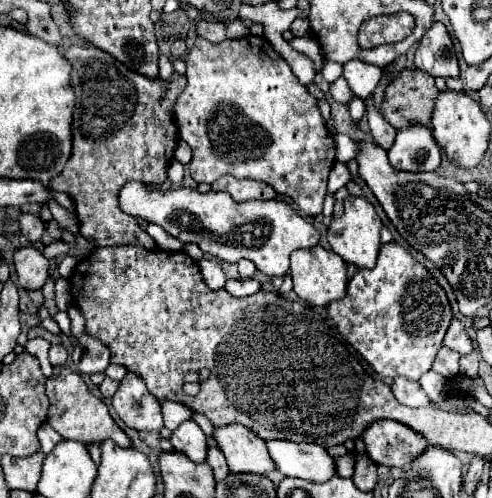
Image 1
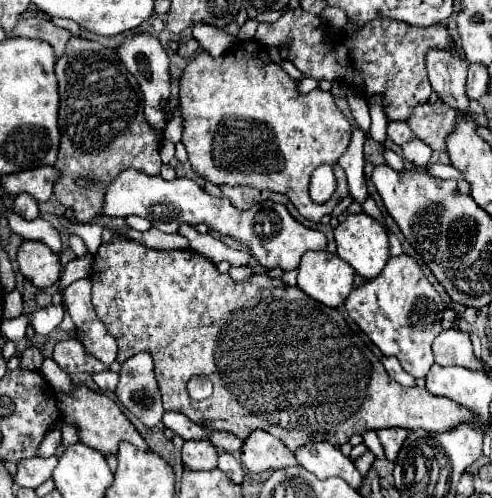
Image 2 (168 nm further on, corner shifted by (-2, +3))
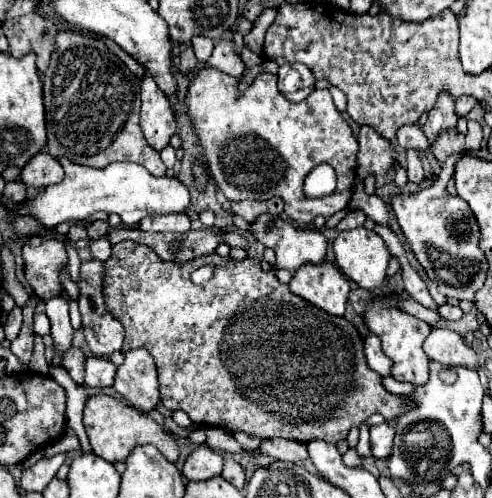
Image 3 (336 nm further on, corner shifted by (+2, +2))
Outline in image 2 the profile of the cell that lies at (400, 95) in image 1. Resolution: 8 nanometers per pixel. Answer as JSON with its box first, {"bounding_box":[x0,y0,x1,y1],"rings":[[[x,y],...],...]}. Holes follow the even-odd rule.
{"bounding_box":[406,99,456,151],"rings":[[[438,99],[434,105],[430,101],[418,105],[406,123],[410,125],[418,139],[428,143],[436,151],[444,151],[446,149],[444,139],[448,133],[452,133],[454,119],[456,113],[452,113],[452,109],[448,109],[448,105],[444,105],[444,101]]]}

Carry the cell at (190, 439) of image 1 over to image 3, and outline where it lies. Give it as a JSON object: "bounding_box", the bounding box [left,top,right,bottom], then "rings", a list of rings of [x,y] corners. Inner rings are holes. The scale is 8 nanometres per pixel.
{"bounding_box":[182,446,222,480],"rings":[[[200,446],[196,448],[184,462],[182,474],[186,480],[206,480],[206,478],[216,478],[222,472],[222,456],[208,448],[208,446]]]}

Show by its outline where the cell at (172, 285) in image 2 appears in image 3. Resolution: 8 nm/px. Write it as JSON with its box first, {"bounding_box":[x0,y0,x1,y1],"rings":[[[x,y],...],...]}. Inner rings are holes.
{"bounding_box":[104,242,412,444],"rings":[[[120,242],[112,246],[112,258],[104,262],[106,266],[106,282],[104,282],[104,296],[106,296],[106,304],[108,304],[108,312],[112,312],[126,328],[126,338],[124,338],[124,346],[122,350],[134,350],[134,348],[146,348],[150,352],[150,356],[154,358],[156,370],[158,370],[158,380],[160,380],[160,398],[164,402],[164,406],[168,410],[184,410],[192,422],[198,424],[206,424],[206,426],[216,426],[216,428],[224,428],[224,430],[244,430],[252,436],[258,438],[288,438],[288,440],[298,440],[298,442],[310,442],[310,440],[324,440],[330,444],[336,444],[338,440],[346,438],[348,430],[352,426],[360,426],[362,422],[366,422],[368,416],[372,414],[382,414],[386,420],[400,416],[402,412],[406,412],[408,408],[412,408],[410,402],[402,400],[402,396],[394,396],[390,392],[384,390],[382,386],[382,378],[380,374],[376,374],[368,364],[366,364],[366,356],[364,356],[364,348],[362,348],[362,336],[360,332],[342,316],[330,316],[324,310],[312,306],[310,302],[304,302],[302,298],[294,296],[288,290],[288,284],[280,284],[274,270],[264,272],[260,268],[260,262],[246,256],[242,262],[234,262],[232,258],[222,258],[218,254],[210,254],[210,256],[202,256],[196,258],[196,262],[166,262],[160,260],[158,254],[154,250],[150,250],[148,246],[136,244],[136,242]],[[200,266],[214,266],[214,276],[210,278],[208,286],[196,286],[190,282],[190,274],[194,272],[194,268]]]}

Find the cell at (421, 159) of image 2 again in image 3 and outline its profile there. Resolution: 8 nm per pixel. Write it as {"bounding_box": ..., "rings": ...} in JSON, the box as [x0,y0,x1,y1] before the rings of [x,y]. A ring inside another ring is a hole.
{"bounding_box":[406,150,426,184],"rings":[[[408,150],[408,156],[406,156],[406,170],[408,170],[408,178],[410,178],[410,182],[414,182],[414,184],[422,184],[422,182],[426,180],[426,176],[424,176],[424,168],[422,168],[422,162],[420,162],[416,150]]]}

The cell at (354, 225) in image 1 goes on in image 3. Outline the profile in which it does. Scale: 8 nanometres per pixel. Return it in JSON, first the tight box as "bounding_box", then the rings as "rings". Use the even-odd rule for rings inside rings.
{"bounding_box":[334,228,390,290],"rings":[[[366,228],[340,232],[334,240],[336,264],[360,288],[378,290],[386,282],[390,252],[384,240]]]}

